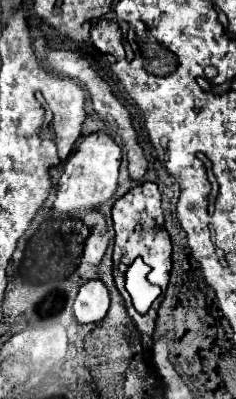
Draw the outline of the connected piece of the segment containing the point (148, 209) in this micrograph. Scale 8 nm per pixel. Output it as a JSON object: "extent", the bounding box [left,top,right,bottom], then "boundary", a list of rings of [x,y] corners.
{"extent":[111,182,171,360],"boundary":[[[143,182],[139,186],[135,186],[133,190],[129,190],[123,198],[119,198],[111,210],[111,218],[113,218],[113,228],[115,228],[115,252],[113,252],[113,278],[115,278],[115,286],[121,292],[123,300],[125,300],[125,308],[129,318],[133,320],[135,328],[139,330],[141,336],[141,346],[147,350],[145,358],[149,360],[149,350],[153,348],[153,330],[155,330],[155,316],[141,316],[137,314],[137,310],[131,310],[131,300],[129,294],[125,292],[123,284],[125,284],[125,270],[127,266],[135,260],[135,258],[143,258],[143,262],[147,266],[151,266],[151,272],[147,274],[147,280],[155,286],[159,286],[161,290],[167,288],[169,282],[169,272],[171,272],[171,240],[169,234],[165,230],[165,220],[163,220],[163,210],[161,210],[161,192],[157,188],[157,184],[153,182]]]}

